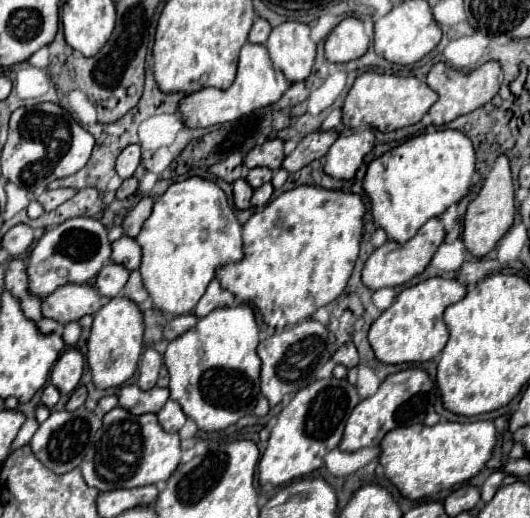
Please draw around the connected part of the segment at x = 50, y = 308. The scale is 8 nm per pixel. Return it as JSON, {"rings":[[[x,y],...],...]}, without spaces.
{"rings":[[[65,284],[41,300],[43,316],[61,324],[79,320],[85,314],[93,316],[101,306],[101,294],[89,284]]]}

